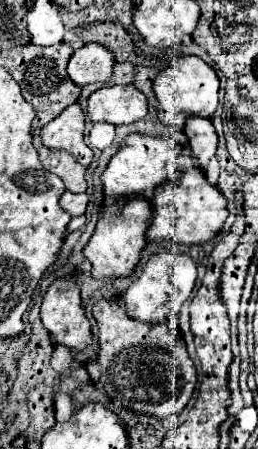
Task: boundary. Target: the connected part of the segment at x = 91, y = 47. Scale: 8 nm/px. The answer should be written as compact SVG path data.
M86 44L76 50L68 62L68 76L74 84L84 86L92 82L108 82L112 76L114 54L100 44Z

